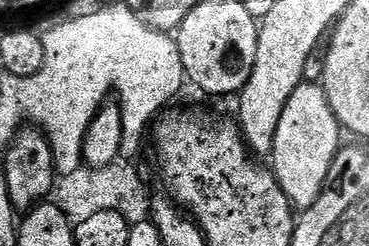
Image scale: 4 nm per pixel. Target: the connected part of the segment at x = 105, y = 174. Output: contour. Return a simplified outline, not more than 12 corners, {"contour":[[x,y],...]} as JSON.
{"contour":[[130,161],[61,174],[53,202],[74,225],[117,210],[131,226],[152,199]]}

